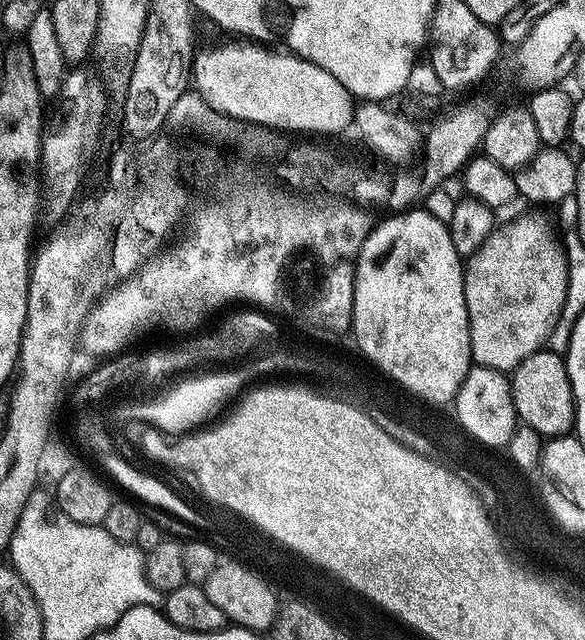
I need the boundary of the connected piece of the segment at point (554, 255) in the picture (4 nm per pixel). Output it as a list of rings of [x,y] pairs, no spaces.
[[[531,211],[535,213],[527,213],[524,217],[515,217],[512,221],[500,224],[485,239],[485,243],[481,243],[479,250],[466,258],[465,268],[463,270],[463,290],[465,291],[465,307],[469,315],[469,339],[471,340],[471,360],[476,366],[484,369],[495,369],[499,373],[510,374],[522,361],[529,359],[529,355],[540,352],[550,342],[551,333],[555,329],[555,324],[559,322],[559,317],[563,314],[565,307],[565,299],[567,298],[567,251],[564,242],[559,241],[559,237],[555,234],[555,229],[542,217],[542,212]]]

